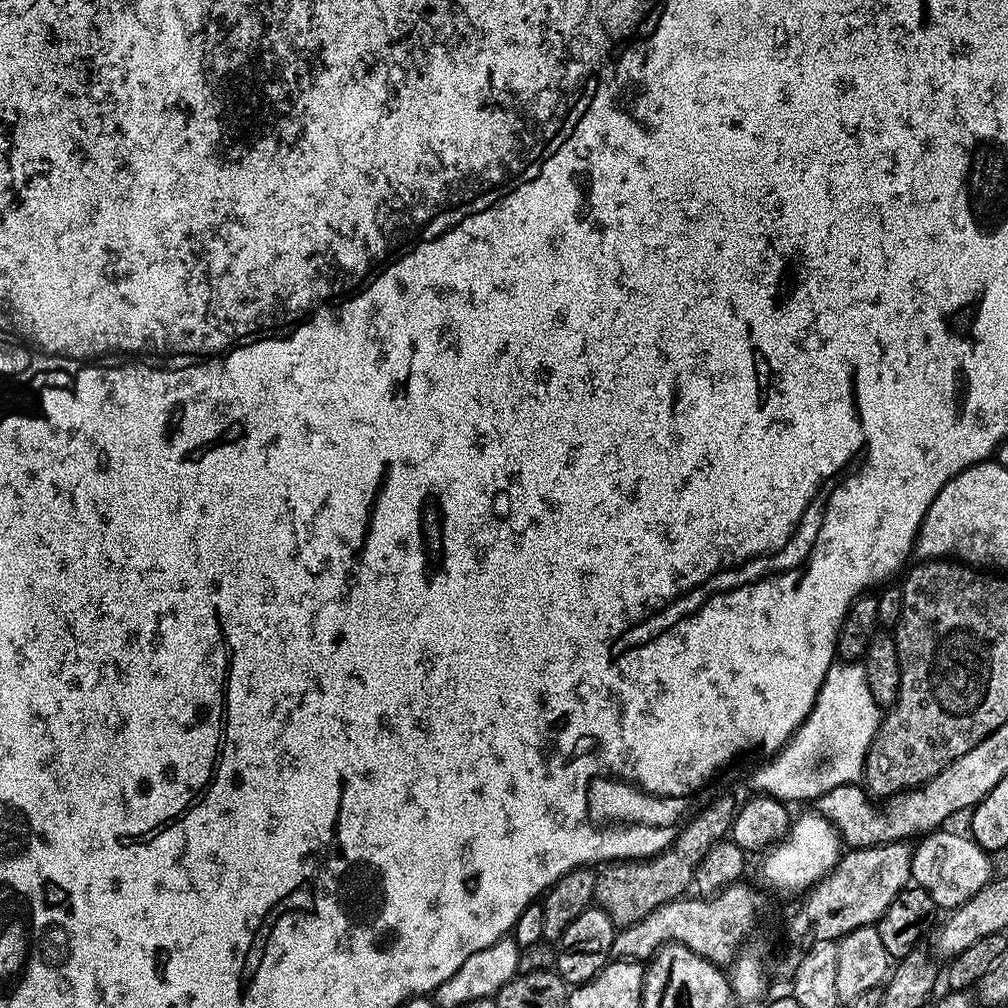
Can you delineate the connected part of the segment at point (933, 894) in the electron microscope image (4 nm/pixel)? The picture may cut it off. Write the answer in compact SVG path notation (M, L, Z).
M939 828L927 833L913 849L911 881L915 887L926 890L939 909L955 910L993 879L991 857L965 833Z

